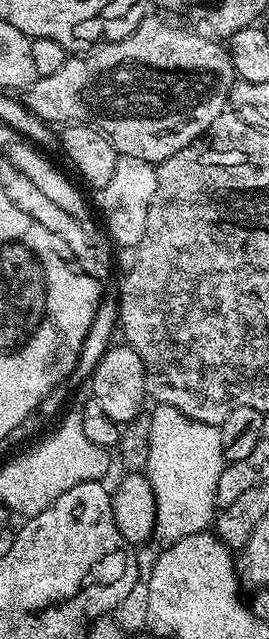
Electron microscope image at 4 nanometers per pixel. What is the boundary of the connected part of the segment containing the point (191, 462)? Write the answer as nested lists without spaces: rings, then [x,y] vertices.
[[[162,404],[153,409],[145,471],[156,495],[158,517],[166,518],[174,538],[205,531],[216,514],[218,478],[226,463],[219,427],[192,420],[174,406]]]

